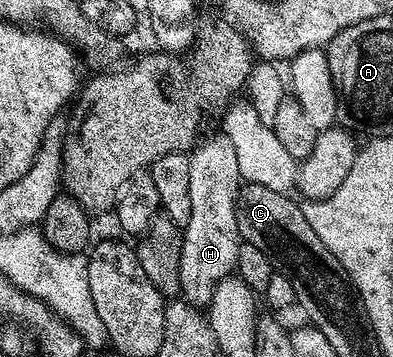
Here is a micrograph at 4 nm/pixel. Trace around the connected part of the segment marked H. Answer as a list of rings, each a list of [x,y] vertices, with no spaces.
[[[225,138],[200,141],[190,153],[189,160],[189,204],[192,211],[189,223],[182,227],[181,264],[179,265],[179,285],[182,297],[194,307],[206,307],[212,298],[213,288],[221,279],[234,273],[238,250],[241,243],[237,228],[235,200],[241,184],[237,168],[237,154]]]

